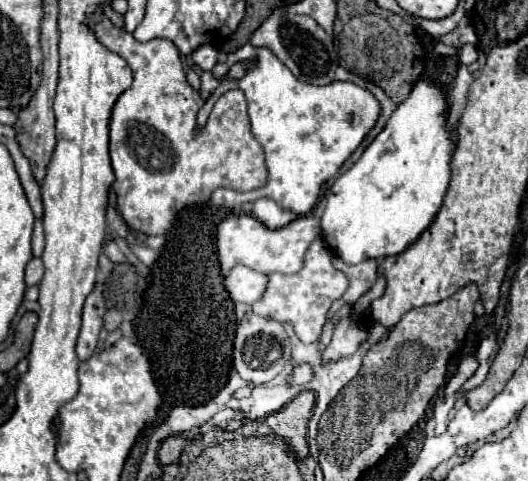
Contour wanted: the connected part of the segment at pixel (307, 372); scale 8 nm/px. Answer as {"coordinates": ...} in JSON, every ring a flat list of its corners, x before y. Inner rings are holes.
{"coordinates":[[300,364,292,372,292,386,294,384,306,384,312,378,314,378,314,368,310,364]]}

